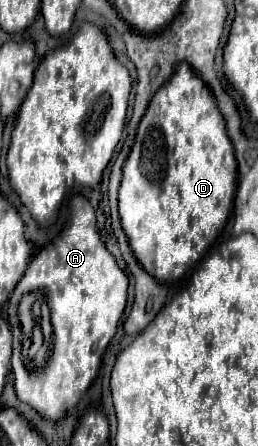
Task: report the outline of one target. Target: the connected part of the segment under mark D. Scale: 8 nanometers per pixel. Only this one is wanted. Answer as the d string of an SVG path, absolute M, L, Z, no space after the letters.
M177 66L171 82L155 94L143 122L137 128L135 144L123 166L119 188L119 216L133 254L141 266L159 282L169 282L191 272L205 250L219 236L233 210L237 192L237 162L233 144L225 130L225 120L207 84L187 66Z

